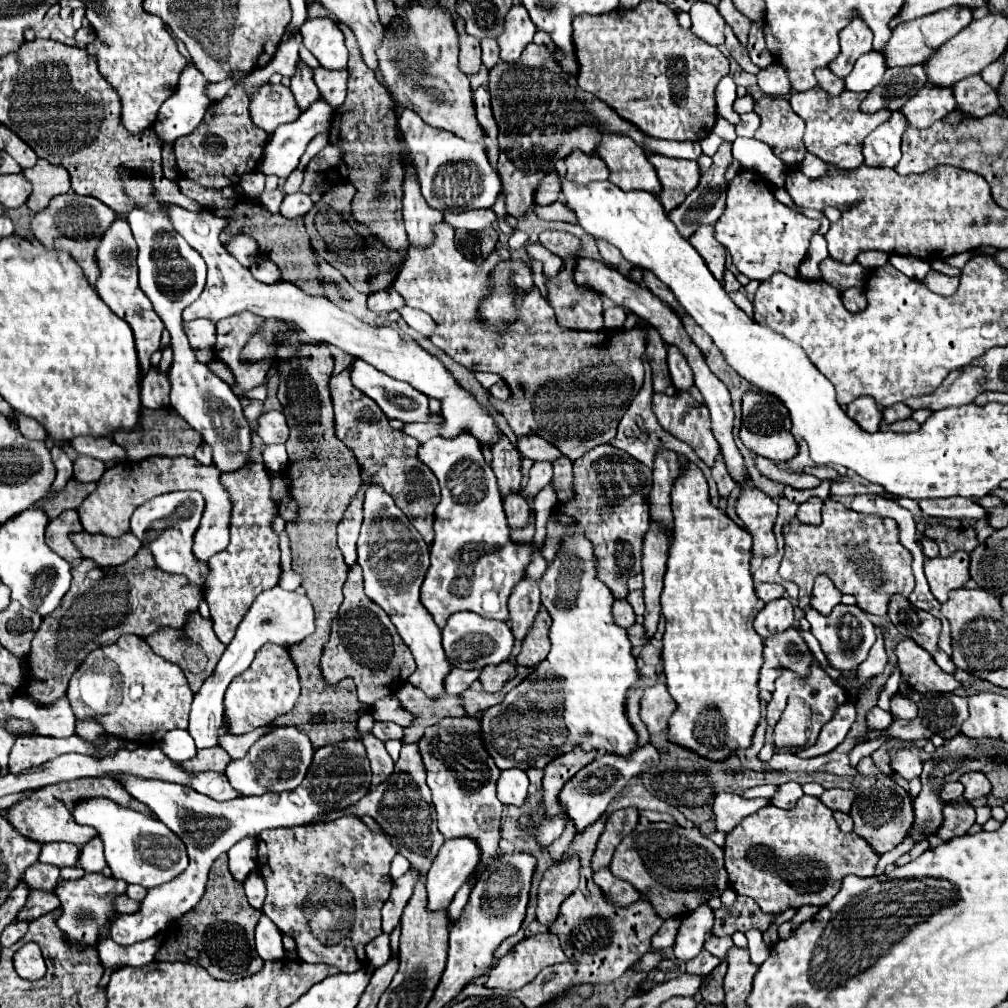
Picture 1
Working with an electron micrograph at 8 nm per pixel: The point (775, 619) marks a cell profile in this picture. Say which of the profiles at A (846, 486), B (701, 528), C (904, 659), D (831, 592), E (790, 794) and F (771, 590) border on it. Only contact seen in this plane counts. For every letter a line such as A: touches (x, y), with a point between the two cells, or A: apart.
A: apart
B: touches (753, 625)
C: apart
D: apart
E: apart
F: touches (776, 599)

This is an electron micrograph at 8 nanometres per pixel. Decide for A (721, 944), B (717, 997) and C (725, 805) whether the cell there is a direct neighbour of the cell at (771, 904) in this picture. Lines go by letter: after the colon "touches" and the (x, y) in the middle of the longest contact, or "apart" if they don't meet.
A: apart
B: apart
C: touches (747, 817)

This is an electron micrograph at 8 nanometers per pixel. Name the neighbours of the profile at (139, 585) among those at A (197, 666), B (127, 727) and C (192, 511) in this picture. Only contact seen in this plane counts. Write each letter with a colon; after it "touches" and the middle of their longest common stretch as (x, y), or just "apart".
A: touches (173, 626)
B: touches (109, 645)
C: touches (169, 573)

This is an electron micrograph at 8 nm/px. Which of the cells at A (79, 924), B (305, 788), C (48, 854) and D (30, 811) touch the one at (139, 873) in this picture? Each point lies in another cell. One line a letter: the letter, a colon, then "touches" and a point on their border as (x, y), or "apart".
A: touches (120, 879)
B: touches (185, 848)
C: apart
D: touches (109, 800)

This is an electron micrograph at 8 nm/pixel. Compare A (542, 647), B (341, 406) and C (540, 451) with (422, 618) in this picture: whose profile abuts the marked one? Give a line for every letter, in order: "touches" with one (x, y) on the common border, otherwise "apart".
A: apart
B: touches (384, 489)
C: apart

